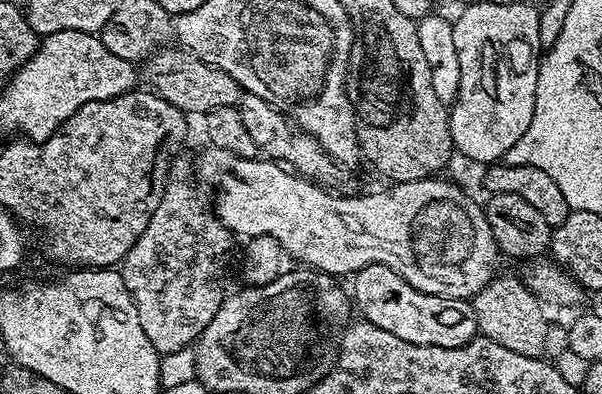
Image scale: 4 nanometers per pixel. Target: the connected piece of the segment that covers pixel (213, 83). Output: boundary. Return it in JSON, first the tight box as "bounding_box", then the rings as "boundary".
{"bounding_box":[143,45,243,116],"boundary":[[[170,45],[153,52],[144,60],[143,79],[147,82],[148,90],[153,94],[163,97],[175,109],[184,111],[190,116],[204,116],[206,111],[219,109],[220,107],[236,107],[243,94],[241,86],[223,69],[212,67],[207,61],[203,61],[198,55],[182,49],[177,45]]]}

